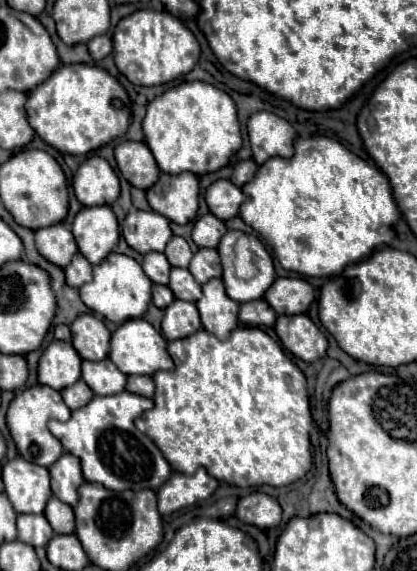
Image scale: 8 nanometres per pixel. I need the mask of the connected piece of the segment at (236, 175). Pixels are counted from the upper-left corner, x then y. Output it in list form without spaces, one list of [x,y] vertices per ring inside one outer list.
[[[246,159],[246,161],[240,161],[236,167],[234,167],[234,171],[232,171],[232,177],[230,177],[230,181],[234,183],[234,185],[238,185],[238,187],[242,187],[244,183],[248,183],[252,177],[254,177],[254,173],[256,173],[256,169],[258,169],[258,165],[252,161],[252,159]]]

